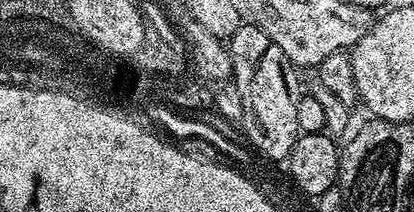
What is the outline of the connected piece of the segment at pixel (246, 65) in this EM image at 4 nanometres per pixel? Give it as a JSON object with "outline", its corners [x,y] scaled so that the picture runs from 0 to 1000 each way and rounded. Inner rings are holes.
{"outline":[[[589,113],[553,189],[558,245],[558,368],[572,434],[582,434],[587,566],[582,608],[597,651],[638,726],[638,750],[657,769],[681,769],[700,750],[708,679],[725,627],[717,604],[717,472],[725,335],[679,245],[679,222],[662,189],[650,189],[630,132],[614,113]]]}

